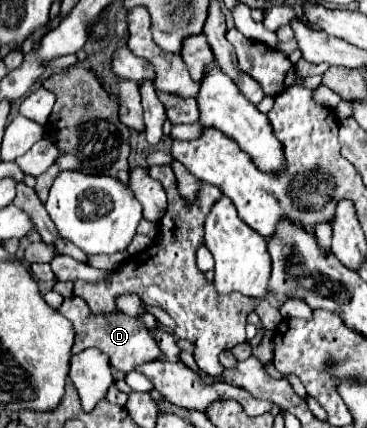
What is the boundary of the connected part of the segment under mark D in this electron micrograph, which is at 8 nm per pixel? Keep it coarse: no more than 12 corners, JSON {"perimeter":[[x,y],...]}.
{"perimeter":[[66,297],[58,311],[74,323],[74,355],[102,349],[130,373],[164,359],[150,329],[116,309],[94,315]]}

